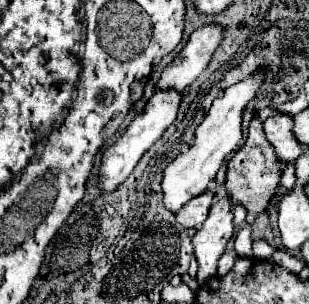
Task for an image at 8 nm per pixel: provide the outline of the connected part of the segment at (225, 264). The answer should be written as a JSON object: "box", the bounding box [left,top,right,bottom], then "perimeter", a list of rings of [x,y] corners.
{"box":[217,235,238,276],"perimeter":[[[234,235],[229,240],[227,247],[224,251],[224,256],[222,256],[222,258],[220,258],[220,260],[218,261],[218,268],[217,268],[218,276],[222,276],[222,274],[230,272],[230,268],[233,268],[235,261],[238,257],[234,249],[235,236],[236,235]]]}

